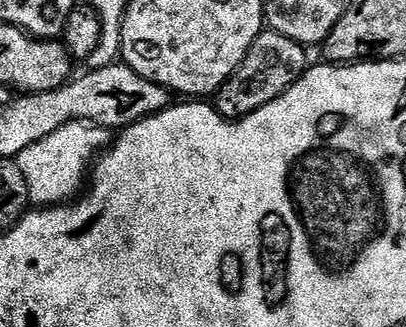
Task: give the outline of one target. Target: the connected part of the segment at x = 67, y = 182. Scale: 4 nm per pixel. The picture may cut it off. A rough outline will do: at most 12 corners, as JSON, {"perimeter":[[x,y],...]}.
{"perimeter":[[66,123],[18,157],[40,208],[74,200],[108,146],[94,123]]}

